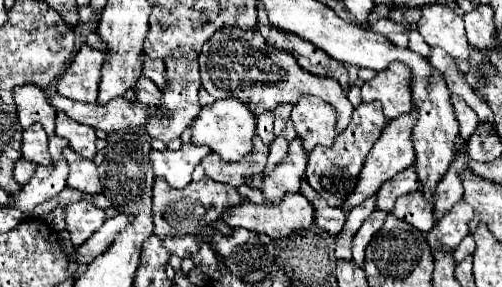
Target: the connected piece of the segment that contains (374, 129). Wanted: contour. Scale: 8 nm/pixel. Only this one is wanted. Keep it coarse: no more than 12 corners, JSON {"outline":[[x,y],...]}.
{"outline":[[361,103],[331,147],[315,147],[307,183],[331,207],[353,191],[387,119]]}

